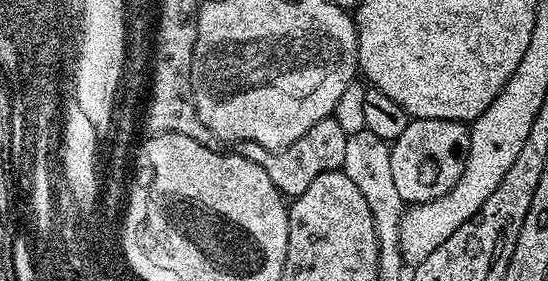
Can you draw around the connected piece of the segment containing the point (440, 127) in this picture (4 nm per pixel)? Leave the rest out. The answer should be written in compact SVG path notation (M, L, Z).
M415 118L390 147L392 179L405 204L430 202L455 188L463 176L469 151L469 126L464 122Z

